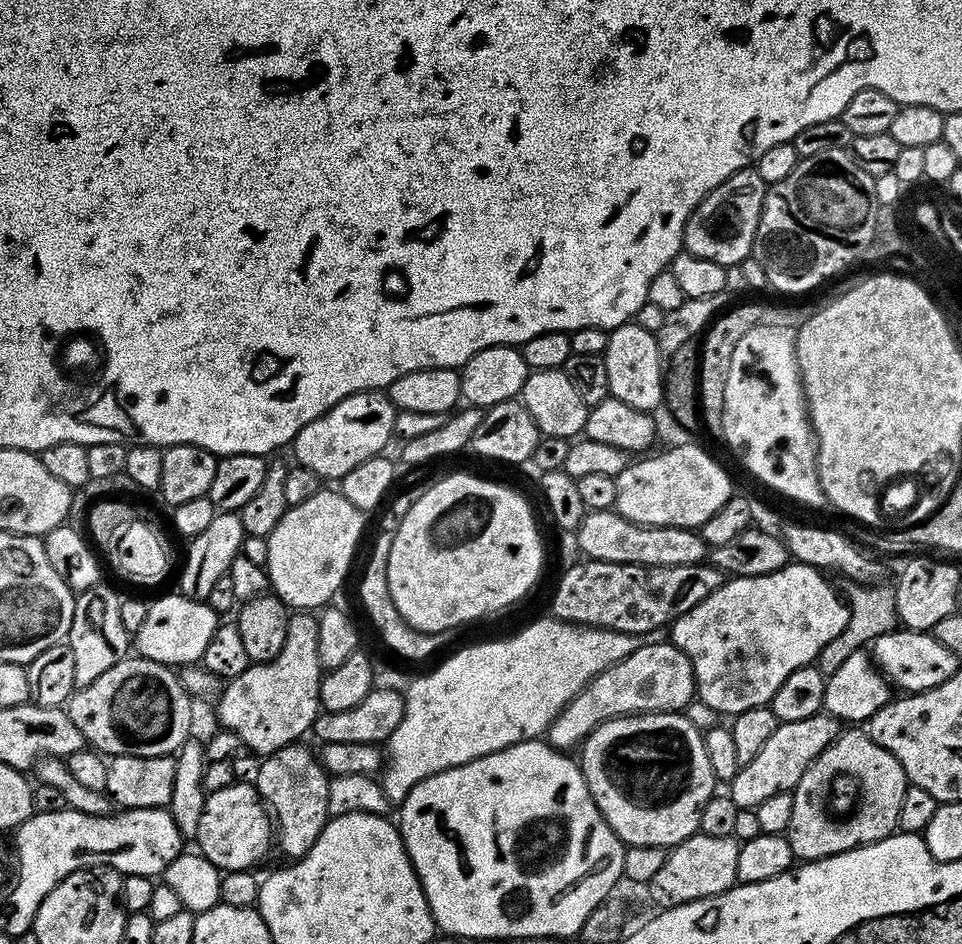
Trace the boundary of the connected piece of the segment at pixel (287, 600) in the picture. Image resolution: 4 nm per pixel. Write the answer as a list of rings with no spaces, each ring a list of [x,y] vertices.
[[[322,490],[288,513],[267,536],[266,571],[271,591],[292,610],[320,610],[344,584],[352,555],[364,532],[365,513],[359,512],[339,491]]]

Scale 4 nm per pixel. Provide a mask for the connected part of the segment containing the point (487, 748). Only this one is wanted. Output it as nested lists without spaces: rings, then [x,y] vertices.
[[[547,618],[536,620],[521,632],[505,640],[488,640],[485,644],[472,644],[456,652],[445,664],[433,672],[420,676],[404,696],[402,722],[386,741],[386,767],[382,772],[384,793],[390,802],[402,802],[426,778],[474,758],[506,750],[518,742],[543,737],[554,718],[598,674],[614,666],[622,658],[634,654],[646,642],[644,636],[631,636],[625,632],[611,632],[605,628],[585,628],[583,624],[570,624],[566,620]]]

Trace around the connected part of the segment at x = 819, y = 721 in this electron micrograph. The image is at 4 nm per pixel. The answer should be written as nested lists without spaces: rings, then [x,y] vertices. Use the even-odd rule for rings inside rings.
[[[823,710],[817,716],[802,718],[802,722],[780,723],[760,753],[751,762],[741,764],[738,774],[727,785],[727,795],[731,796],[737,808],[755,810],[774,794],[792,792],[798,786],[802,774],[806,774],[810,762],[814,762],[814,758],[818,758],[818,754],[822,754],[822,750],[826,750],[841,731],[841,721]]]

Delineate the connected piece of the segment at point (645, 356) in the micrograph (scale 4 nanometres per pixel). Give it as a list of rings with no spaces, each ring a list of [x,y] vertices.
[[[634,322],[611,329],[603,357],[610,378],[610,390],[615,399],[649,414],[655,413],[656,407],[661,407],[664,398],[662,357],[653,333],[642,330],[642,326]]]

